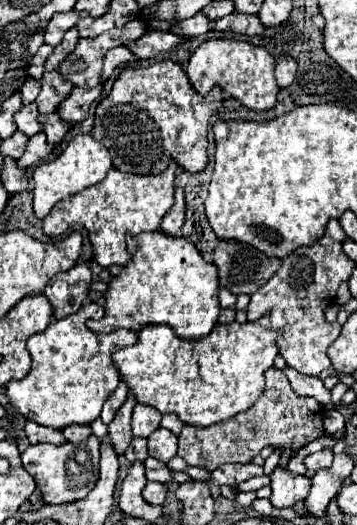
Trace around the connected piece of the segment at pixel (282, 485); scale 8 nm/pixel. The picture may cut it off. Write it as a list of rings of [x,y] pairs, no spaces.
[[[276,467],[276,471],[270,475],[272,479],[272,507],[286,509],[294,507],[296,503],[304,501],[310,493],[310,479],[304,475],[292,475],[288,469]]]

